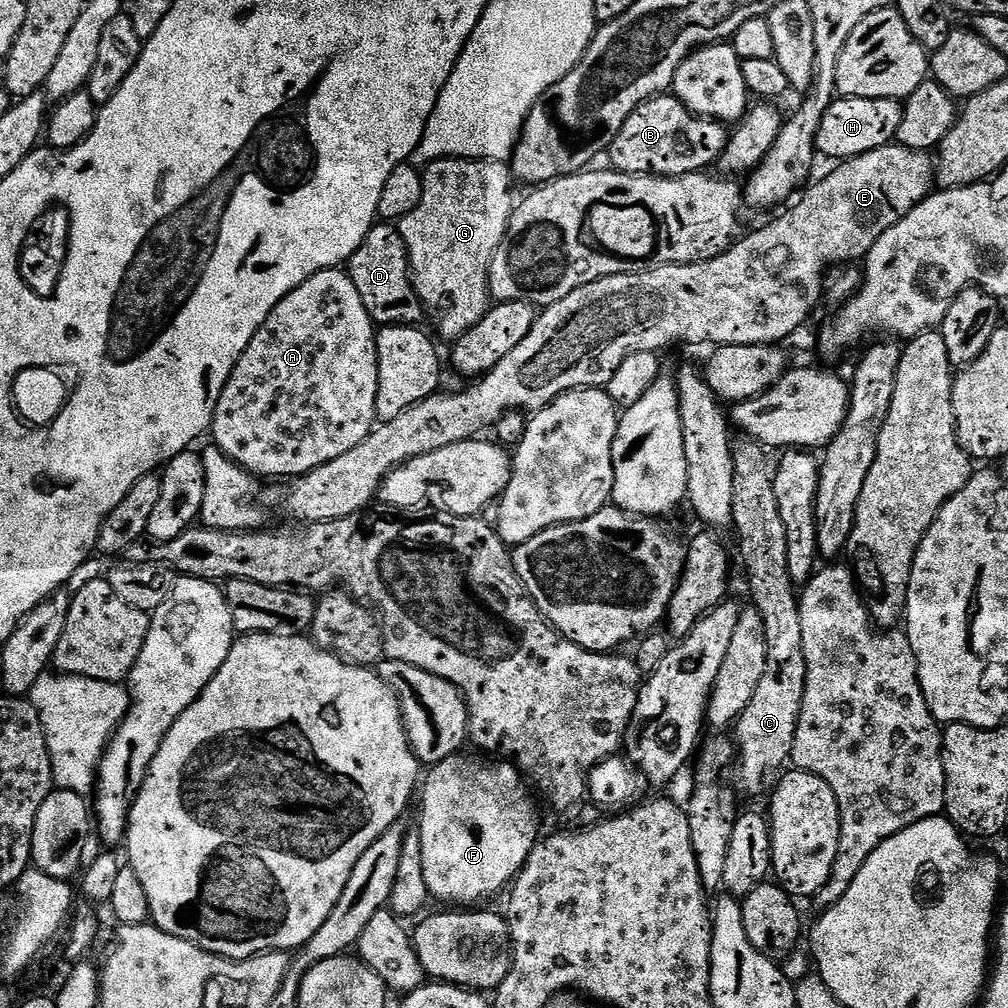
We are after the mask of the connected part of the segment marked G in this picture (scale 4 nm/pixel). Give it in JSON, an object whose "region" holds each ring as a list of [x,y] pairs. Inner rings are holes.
{"region":[[[455,158],[433,160],[431,164],[423,169],[422,175],[424,178],[422,202],[418,202],[418,206],[414,206],[414,210],[410,210],[410,214],[406,214],[406,218],[398,221],[398,227],[404,239],[406,255],[412,273],[412,282],[416,286],[416,293],[419,294],[420,299],[423,300],[425,309],[432,310],[432,308],[436,308],[437,330],[448,339],[448,342],[455,342],[459,336],[470,331],[470,329],[488,313],[490,307],[488,271],[490,270],[492,259],[498,250],[498,246],[504,241],[504,235],[506,234],[508,223],[512,217],[512,209],[514,207],[512,184],[514,185],[514,177],[509,165],[499,160],[457,160]]]}

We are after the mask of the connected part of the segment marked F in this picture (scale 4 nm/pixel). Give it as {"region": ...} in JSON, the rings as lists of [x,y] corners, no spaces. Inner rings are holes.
{"region":[[[457,754],[431,765],[423,777],[422,791],[418,796],[418,835],[422,842],[422,872],[426,874],[428,895],[435,899],[437,896],[440,900],[449,900],[452,906],[476,906],[479,900],[495,892],[503,893],[528,861],[528,855],[541,835],[536,804],[528,797],[524,789],[525,781],[516,765],[500,758],[475,760],[472,756],[464,755]]]}

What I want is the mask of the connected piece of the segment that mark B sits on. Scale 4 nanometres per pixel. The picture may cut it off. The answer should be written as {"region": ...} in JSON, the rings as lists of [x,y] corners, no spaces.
{"region":[[[661,94],[648,100],[626,118],[622,130],[618,130],[618,138],[609,146],[607,159],[612,159],[611,167],[618,172],[638,174],[639,176],[685,176],[691,172],[703,172],[711,169],[719,161],[724,148],[730,139],[730,132],[723,123],[707,120],[705,116],[696,116],[677,96]]]}

